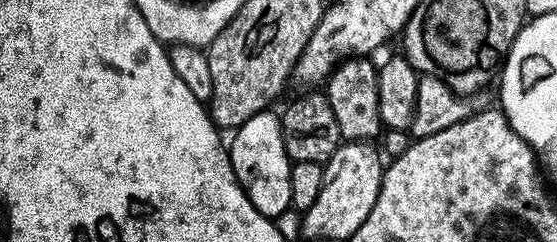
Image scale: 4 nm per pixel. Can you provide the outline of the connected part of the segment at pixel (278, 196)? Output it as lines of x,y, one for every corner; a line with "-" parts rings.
267,109
256,113
256,117
244,121
244,125
233,132
234,140
229,140
228,150
232,161
232,169
244,189
248,201
252,201
255,209
266,216
266,218
277,220
279,218
278,215
291,210
292,185
290,184
290,164
292,160
290,160
288,153
284,149
281,118
277,114
273,115
272,112
273,110

